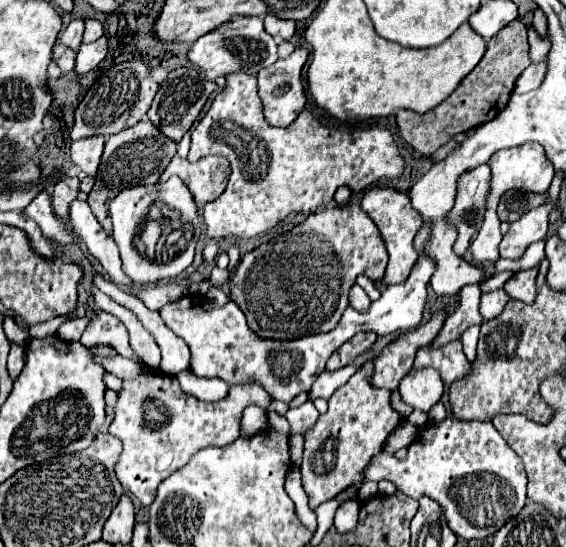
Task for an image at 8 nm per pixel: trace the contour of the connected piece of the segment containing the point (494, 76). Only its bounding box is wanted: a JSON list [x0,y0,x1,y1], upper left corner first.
[397,19,529,155]

